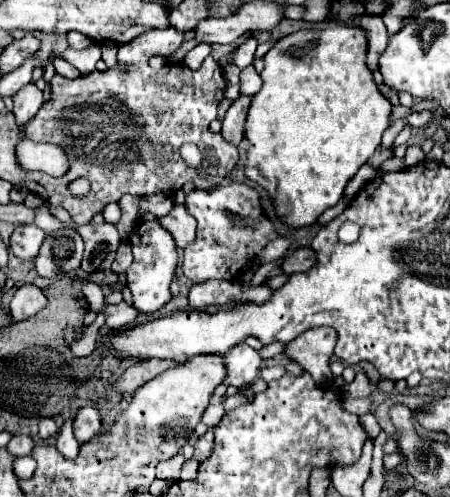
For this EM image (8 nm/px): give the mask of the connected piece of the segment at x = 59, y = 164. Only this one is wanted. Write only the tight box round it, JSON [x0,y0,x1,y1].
[16,140,68,178]

